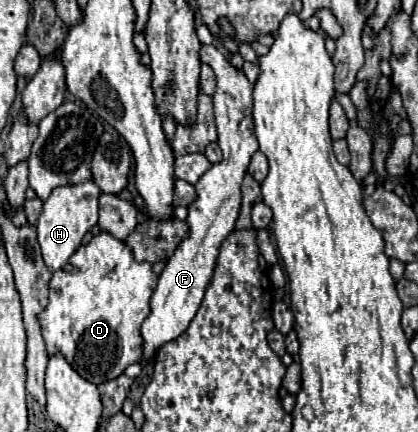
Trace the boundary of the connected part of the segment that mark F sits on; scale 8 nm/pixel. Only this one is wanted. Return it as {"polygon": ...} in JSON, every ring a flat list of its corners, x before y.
{"polygon":[[203,45,199,51,203,63,209,63,217,75,217,91,213,95,215,121,219,131,219,147,223,151,223,161,213,165,195,185,197,199,189,205,187,225,189,237,179,245,175,255,167,261,167,267,159,275,157,289,151,297,151,315,143,321,143,359,151,361,161,345,177,339,195,317,203,293,211,281,213,267,219,255,219,245,233,233,235,219,239,217,241,205,241,181,247,173,247,165,253,153,259,149,255,135,251,133,251,93,253,87,243,71,237,71,213,45]]}

